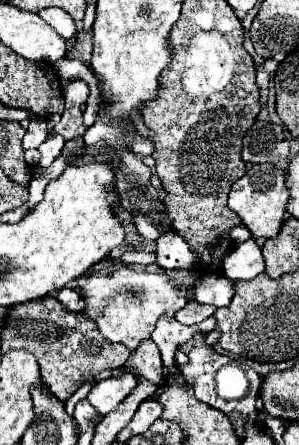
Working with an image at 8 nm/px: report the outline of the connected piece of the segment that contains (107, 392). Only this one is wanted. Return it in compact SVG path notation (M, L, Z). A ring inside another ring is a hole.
M124 373L122 377L114 377L114 379L106 379L106 381L98 381L90 393L88 393L88 401L92 403L92 407L100 413L100 415L108 415L112 409L116 409L120 405L120 401L130 395L130 391L136 387L136 377L132 377L130 373Z

